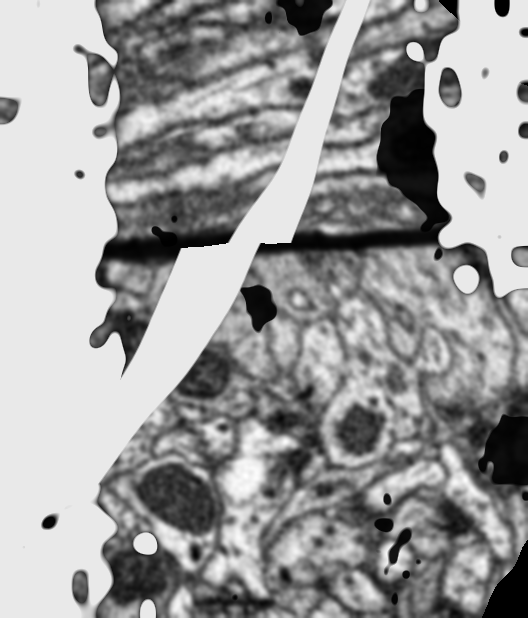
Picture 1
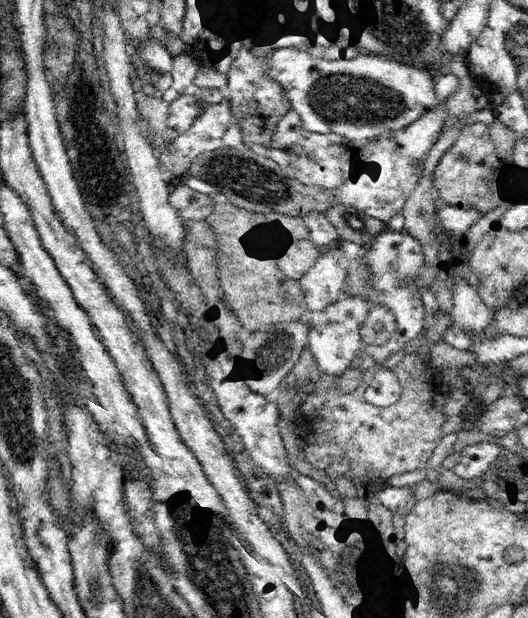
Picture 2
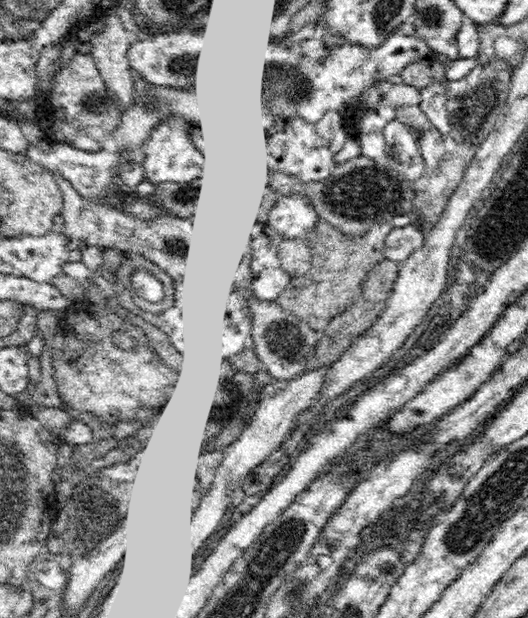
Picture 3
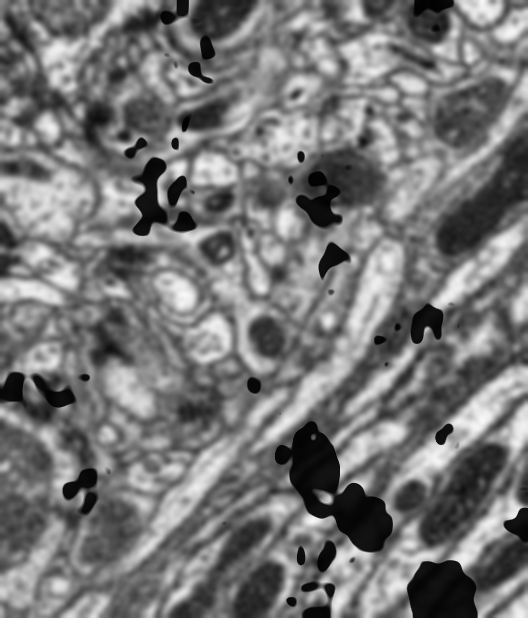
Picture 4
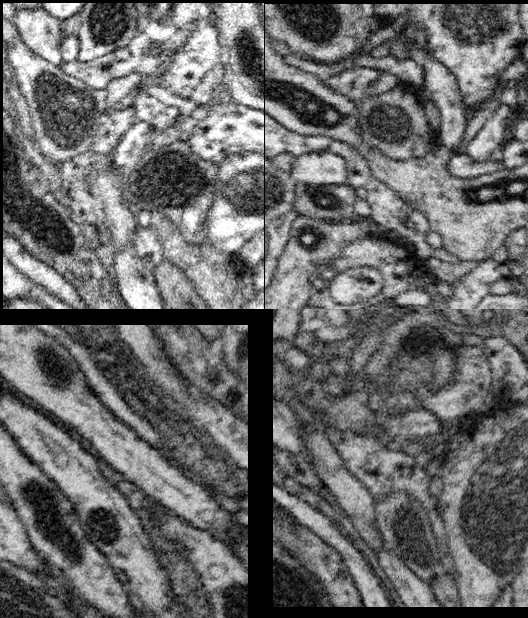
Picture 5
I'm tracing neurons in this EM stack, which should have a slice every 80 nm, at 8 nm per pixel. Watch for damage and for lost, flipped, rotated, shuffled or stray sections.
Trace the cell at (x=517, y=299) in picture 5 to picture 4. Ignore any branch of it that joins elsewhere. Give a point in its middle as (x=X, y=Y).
(x=11, y=290)

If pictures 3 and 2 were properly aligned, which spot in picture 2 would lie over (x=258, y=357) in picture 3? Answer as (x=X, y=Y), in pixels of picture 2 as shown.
(x=293, y=372)

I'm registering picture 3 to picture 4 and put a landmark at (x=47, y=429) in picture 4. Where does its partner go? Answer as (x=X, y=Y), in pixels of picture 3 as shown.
(x=22, y=430)

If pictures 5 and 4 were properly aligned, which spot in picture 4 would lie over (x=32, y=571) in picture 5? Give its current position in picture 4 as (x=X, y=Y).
(x=486, y=538)

